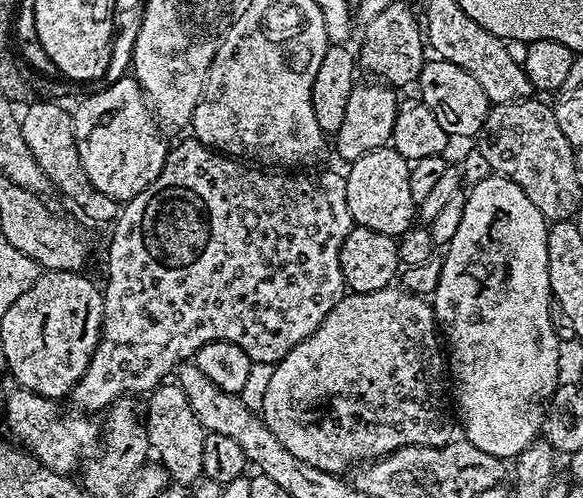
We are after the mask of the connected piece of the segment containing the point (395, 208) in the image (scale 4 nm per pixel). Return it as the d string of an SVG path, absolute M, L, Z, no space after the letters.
M391 145L379 147L362 157L351 160L349 171L346 171L346 205L350 205L350 217L357 227L374 229L374 233L386 233L393 237L405 235L418 215L418 204L410 197L410 163L403 159Z

